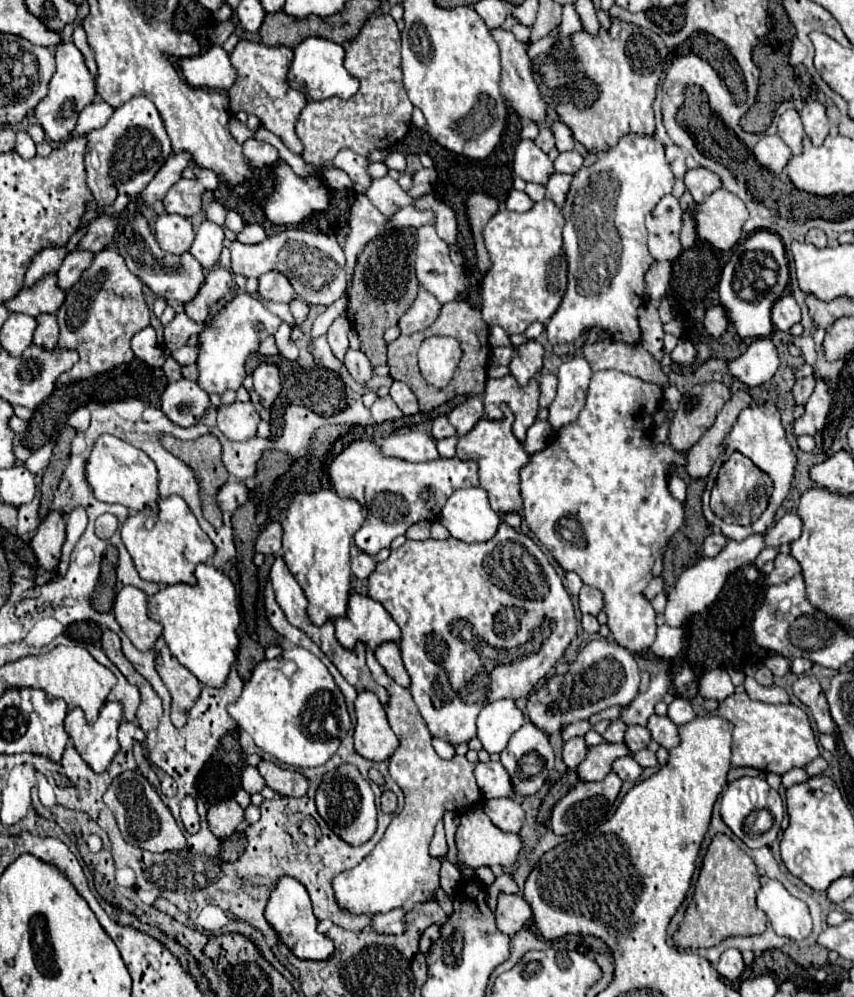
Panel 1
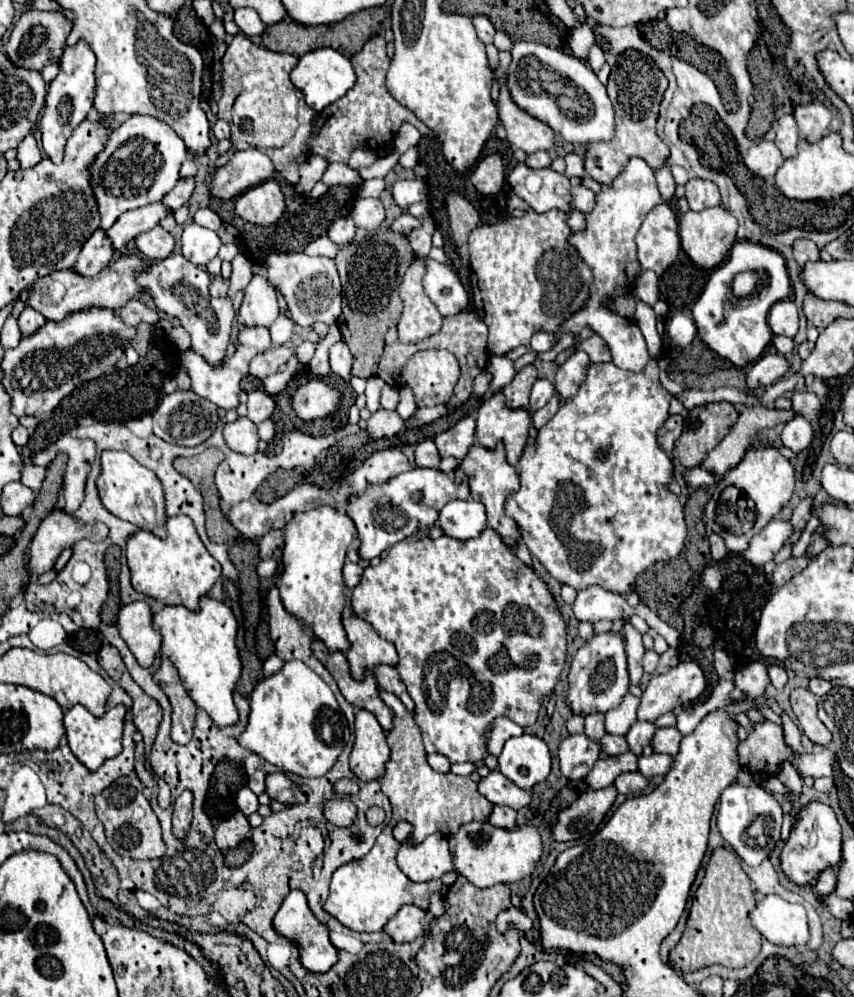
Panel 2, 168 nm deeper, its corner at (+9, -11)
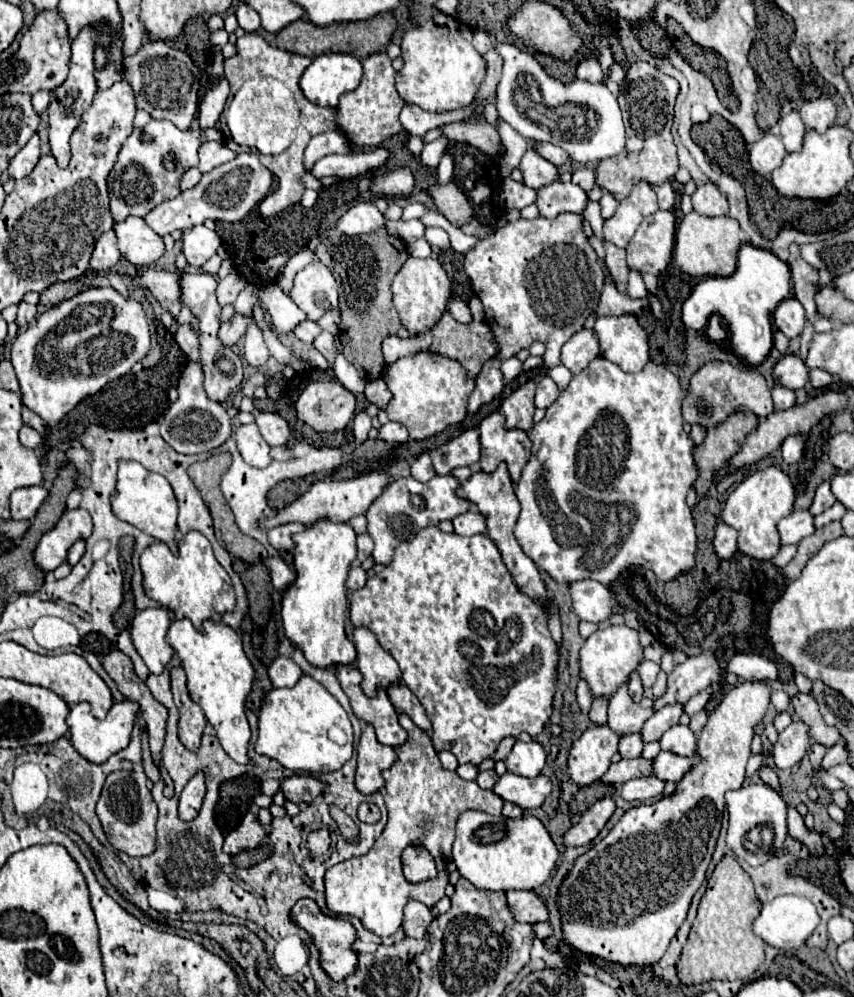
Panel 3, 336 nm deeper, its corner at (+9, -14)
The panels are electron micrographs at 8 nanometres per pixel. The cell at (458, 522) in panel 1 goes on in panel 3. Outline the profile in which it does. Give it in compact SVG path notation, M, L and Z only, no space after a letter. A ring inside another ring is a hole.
M469 510L469 512L453 518L453 526L459 536L475 536L475 534L483 534L487 530L485 518L477 510Z

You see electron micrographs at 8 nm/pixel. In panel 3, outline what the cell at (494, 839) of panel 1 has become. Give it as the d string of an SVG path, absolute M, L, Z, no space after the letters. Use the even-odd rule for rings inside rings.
M467 810L457 820L453 860L463 878L479 890L535 890L547 882L559 860L559 850L547 828L535 816L517 820Z

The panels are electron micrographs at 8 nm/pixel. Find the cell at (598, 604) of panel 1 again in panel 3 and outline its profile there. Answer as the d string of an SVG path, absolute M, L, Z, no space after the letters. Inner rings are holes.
M579 580L571 584L573 610L581 620L601 622L617 612L617 598L597 580Z

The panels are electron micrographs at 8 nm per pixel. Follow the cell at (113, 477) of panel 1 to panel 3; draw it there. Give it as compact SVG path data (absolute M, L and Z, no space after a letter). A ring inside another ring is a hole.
M119 462L117 474L117 496L113 496L113 512L117 518L137 526L145 534L153 536L155 540L165 542L167 546L175 548L175 532L177 532L177 498L161 474L145 470L139 462Z

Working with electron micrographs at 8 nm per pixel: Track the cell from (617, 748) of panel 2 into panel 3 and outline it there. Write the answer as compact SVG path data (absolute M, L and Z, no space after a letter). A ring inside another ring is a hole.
M627 734L619 742L619 754L623 758L639 758L643 752L643 738L641 734Z

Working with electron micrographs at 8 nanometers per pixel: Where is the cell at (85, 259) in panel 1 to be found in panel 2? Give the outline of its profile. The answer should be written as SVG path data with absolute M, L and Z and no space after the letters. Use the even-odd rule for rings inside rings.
M97 229L85 241L85 245L83 245L73 269L75 269L75 273L79 273L83 277L97 275L101 269L105 269L109 265L111 255L113 255L113 247L111 247L109 239L105 237L105 231Z

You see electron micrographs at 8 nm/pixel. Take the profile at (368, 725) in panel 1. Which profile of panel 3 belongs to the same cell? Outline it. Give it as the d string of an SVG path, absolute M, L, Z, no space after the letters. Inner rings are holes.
M367 724L363 728L357 752L359 752L359 758L357 758L355 786L361 794L375 794L385 784L381 772L391 768L393 762L397 760L395 748L381 744L375 736L375 728Z

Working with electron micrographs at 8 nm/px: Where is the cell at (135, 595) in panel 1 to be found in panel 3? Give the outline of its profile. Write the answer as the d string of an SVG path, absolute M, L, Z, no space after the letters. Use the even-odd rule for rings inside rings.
M147 608L137 612L131 624L133 644L153 674L161 674L175 654L165 640L171 622L171 612L167 608Z

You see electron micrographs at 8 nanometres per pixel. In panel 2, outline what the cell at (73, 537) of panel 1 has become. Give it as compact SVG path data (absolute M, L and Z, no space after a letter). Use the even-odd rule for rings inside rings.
M65 435L57 443L53 443L47 449L34 454L32 463L47 467L48 458L57 451L63 451L69 457L65 479L63 479L63 493L65 493L65 513L73 515L79 509L79 505L83 503L85 479L87 479L91 463L95 459L95 443Z

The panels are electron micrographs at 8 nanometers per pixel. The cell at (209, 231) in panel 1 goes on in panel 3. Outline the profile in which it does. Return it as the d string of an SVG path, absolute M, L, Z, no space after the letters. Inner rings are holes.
M195 226L183 232L183 254L191 266L201 268L217 252L219 246L219 236L207 226Z

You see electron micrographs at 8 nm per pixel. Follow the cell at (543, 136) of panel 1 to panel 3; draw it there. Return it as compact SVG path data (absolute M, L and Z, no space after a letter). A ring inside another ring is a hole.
M533 148L525 150L525 154L519 162L519 170L523 174L525 186L529 186L533 190L539 190L539 188L559 180L557 168L551 162L547 162L543 156L539 156L537 150L533 150Z

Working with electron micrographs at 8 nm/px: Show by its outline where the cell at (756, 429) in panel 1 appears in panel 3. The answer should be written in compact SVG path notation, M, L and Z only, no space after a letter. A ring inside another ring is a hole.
M769 466L763 472L755 472L745 478L727 498L721 518L739 532L739 550L757 560L771 560L779 548L777 522L791 514L795 502L795 490L789 476L779 466Z

